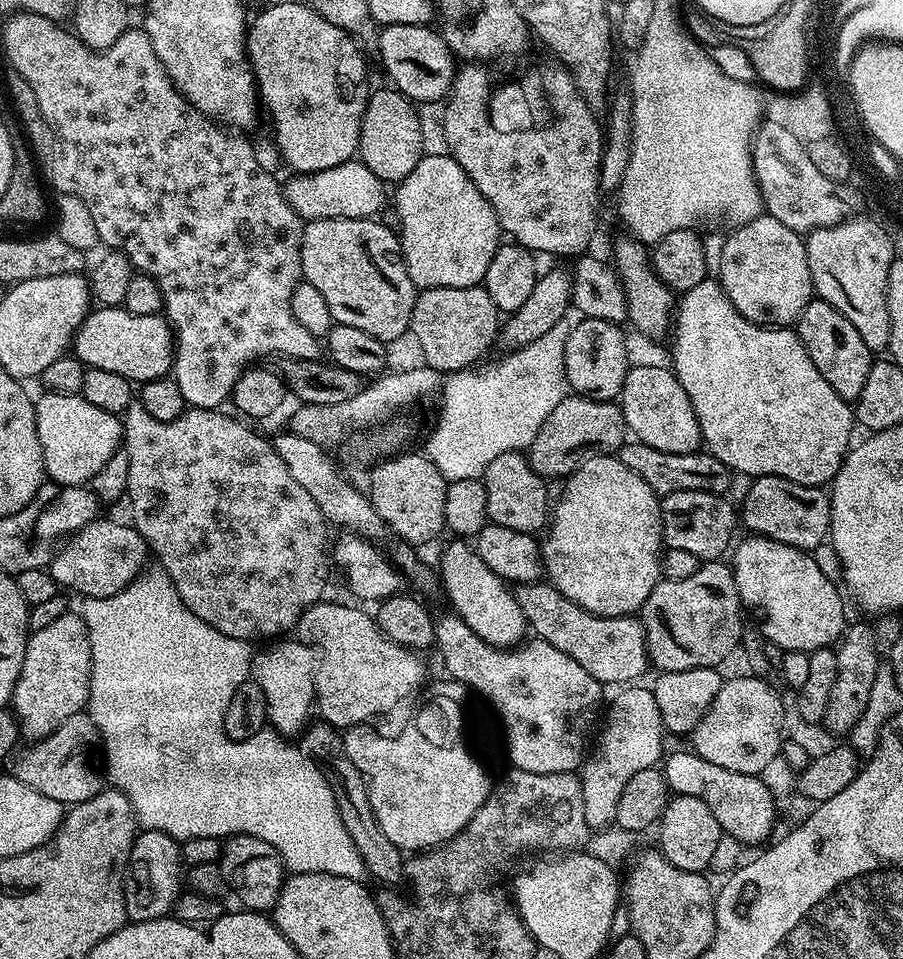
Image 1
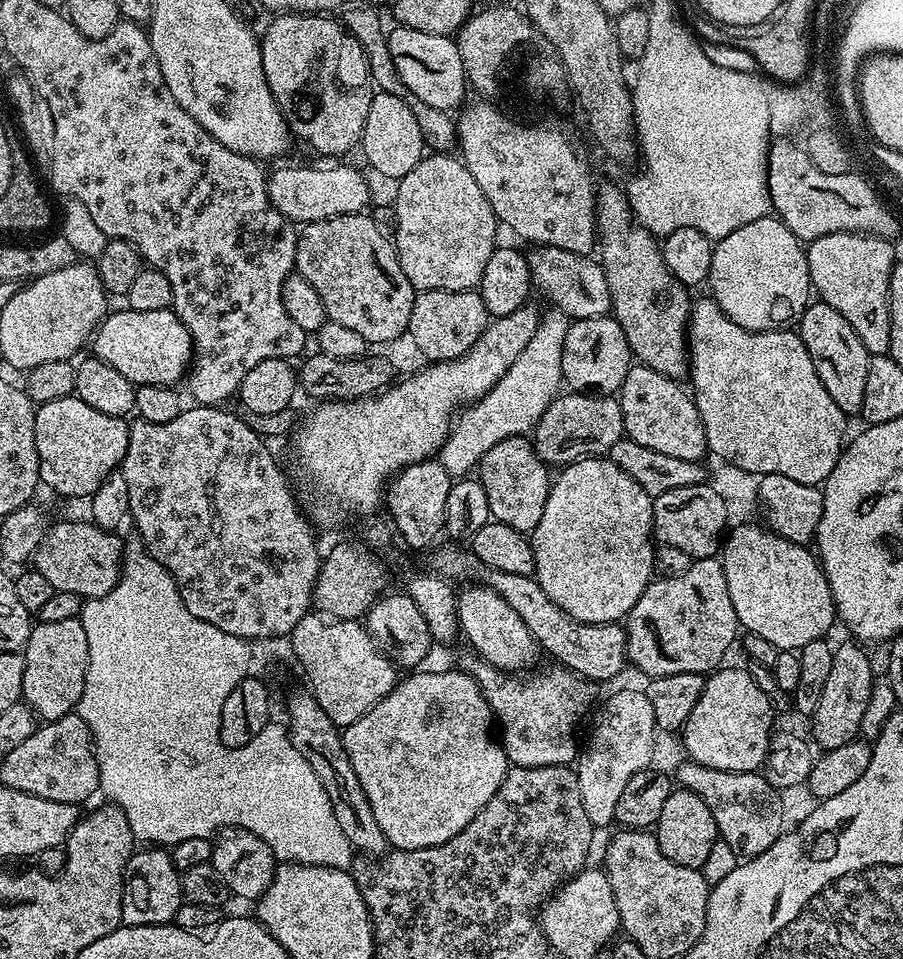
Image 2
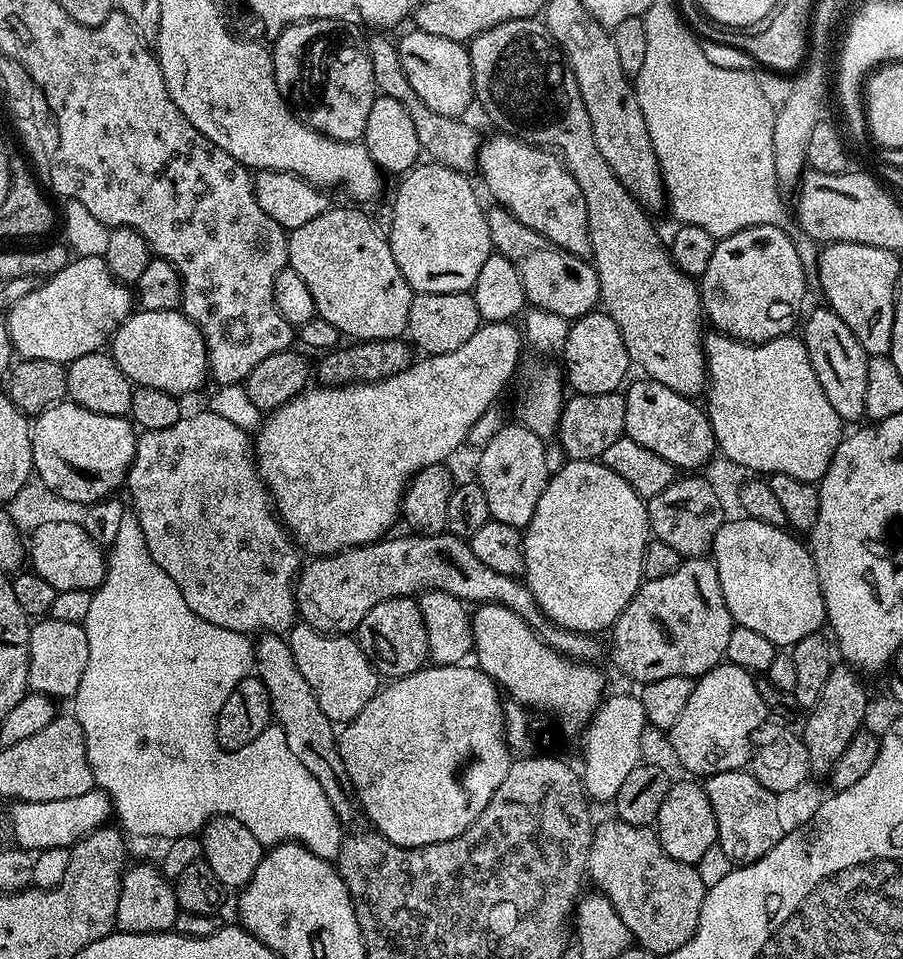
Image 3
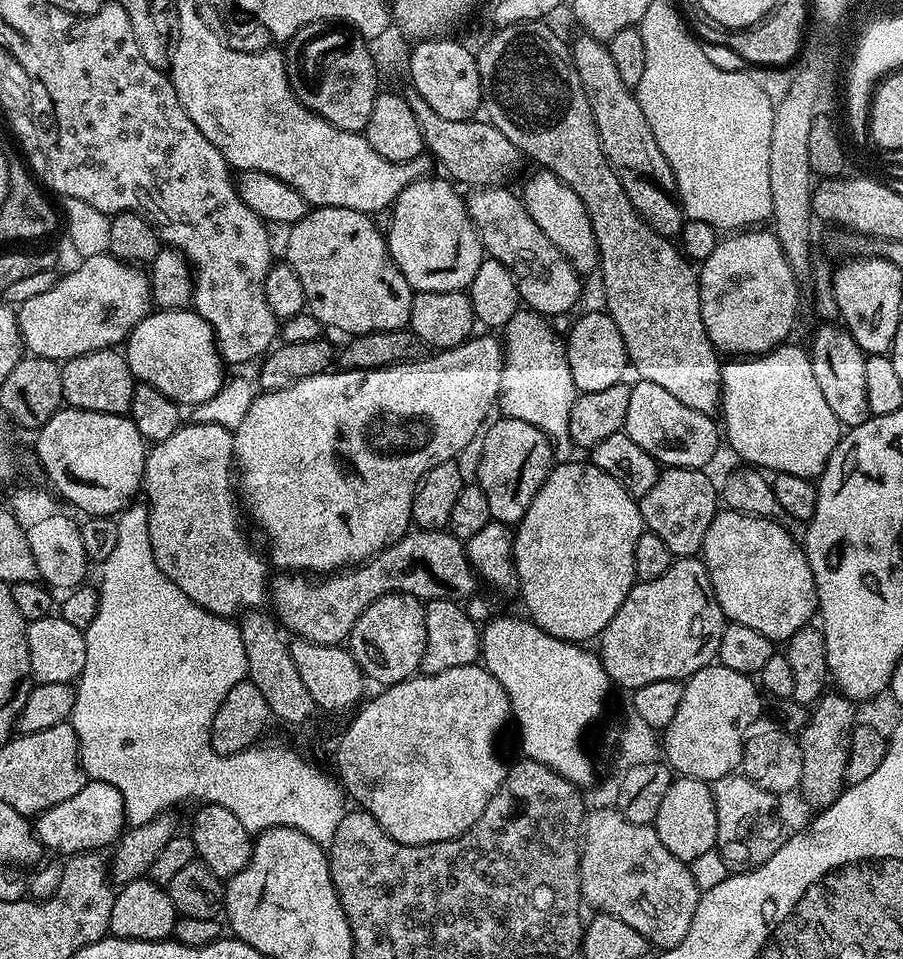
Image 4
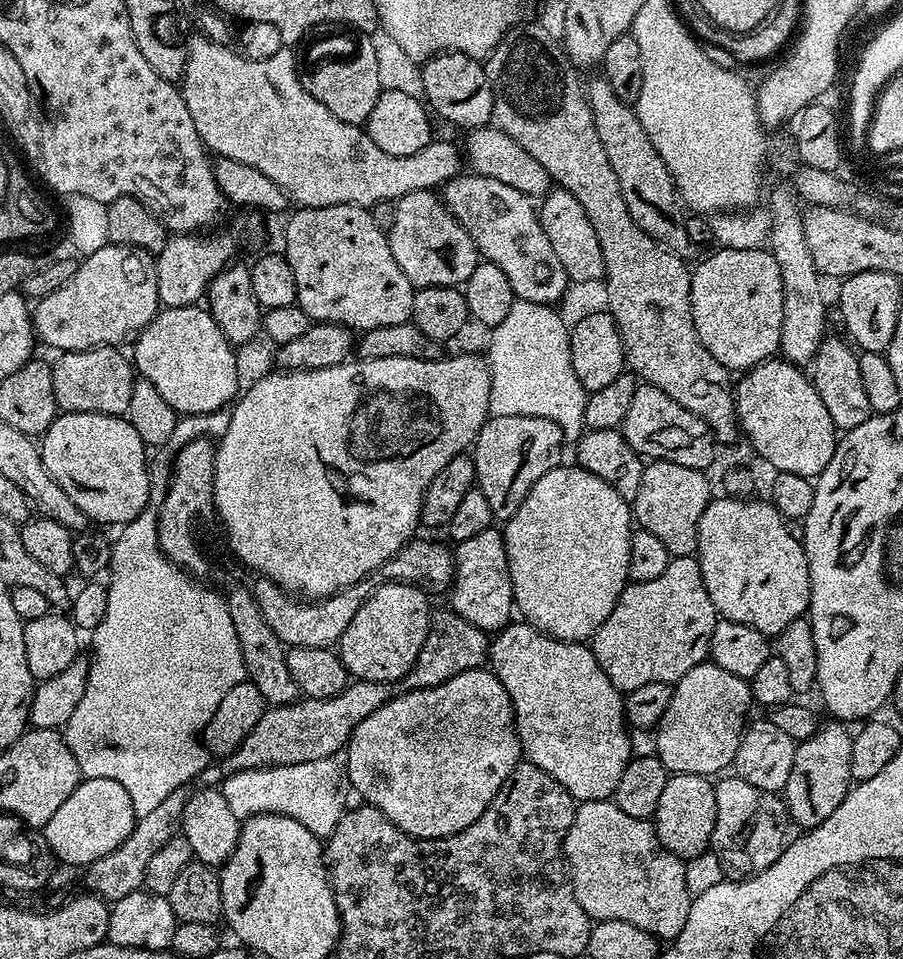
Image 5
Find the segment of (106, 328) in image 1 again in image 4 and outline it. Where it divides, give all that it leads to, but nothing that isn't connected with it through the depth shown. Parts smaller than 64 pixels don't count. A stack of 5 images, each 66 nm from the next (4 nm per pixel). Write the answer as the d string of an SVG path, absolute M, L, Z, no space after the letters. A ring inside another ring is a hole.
M152 310L134 326L122 351L133 377L162 390L175 404L196 404L214 398L226 381L226 365L216 348L216 334L195 310Z

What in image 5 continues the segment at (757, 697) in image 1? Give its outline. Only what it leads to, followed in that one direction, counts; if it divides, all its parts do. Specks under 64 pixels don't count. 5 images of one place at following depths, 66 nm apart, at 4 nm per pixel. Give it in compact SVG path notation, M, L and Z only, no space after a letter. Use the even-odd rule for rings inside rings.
M711 662L694 666L690 674L676 681L670 706L654 729L655 756L672 774L681 772L712 778L723 768L731 769L746 729L744 719L748 716L748 707L753 707L753 704L749 681Z

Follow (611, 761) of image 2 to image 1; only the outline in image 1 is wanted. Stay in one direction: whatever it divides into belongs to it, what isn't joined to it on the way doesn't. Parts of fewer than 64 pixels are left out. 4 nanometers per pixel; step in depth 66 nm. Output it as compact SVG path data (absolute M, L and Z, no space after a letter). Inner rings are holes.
M628 686L611 702L604 726L580 770L583 813L589 829L605 829L616 819L617 804L626 782L640 770L655 767L663 757L666 729L661 710L649 687Z

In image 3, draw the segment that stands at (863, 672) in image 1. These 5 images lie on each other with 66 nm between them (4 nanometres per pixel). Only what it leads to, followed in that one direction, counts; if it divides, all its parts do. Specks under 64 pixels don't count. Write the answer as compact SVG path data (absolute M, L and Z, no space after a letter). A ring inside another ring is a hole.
M837 663L830 670L830 678L826 678L826 686L818 698L818 702L807 713L808 721L804 724L802 737L806 750L809 751L809 762L813 773L831 773L834 762L842 758L842 750L850 746L850 742L861 731L864 711L868 708L868 692L859 680L857 669L843 663Z

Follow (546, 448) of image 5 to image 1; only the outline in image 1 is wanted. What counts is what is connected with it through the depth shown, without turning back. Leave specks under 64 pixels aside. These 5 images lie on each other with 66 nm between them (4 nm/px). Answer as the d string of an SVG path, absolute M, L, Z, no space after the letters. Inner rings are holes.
M507 452L498 454L494 462L483 474L486 490L486 506L488 519L498 526L506 526L506 530L539 533L550 520L550 500L548 504L548 488L546 480L533 470L524 452Z

